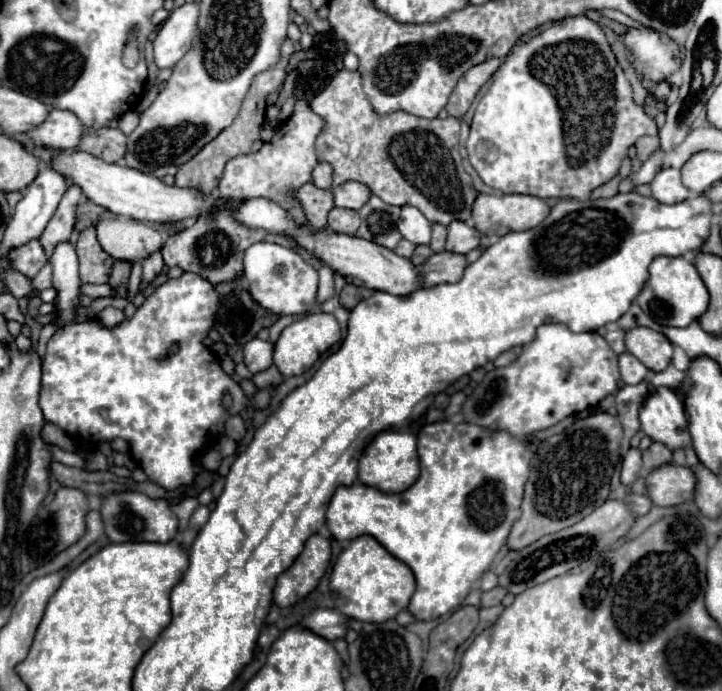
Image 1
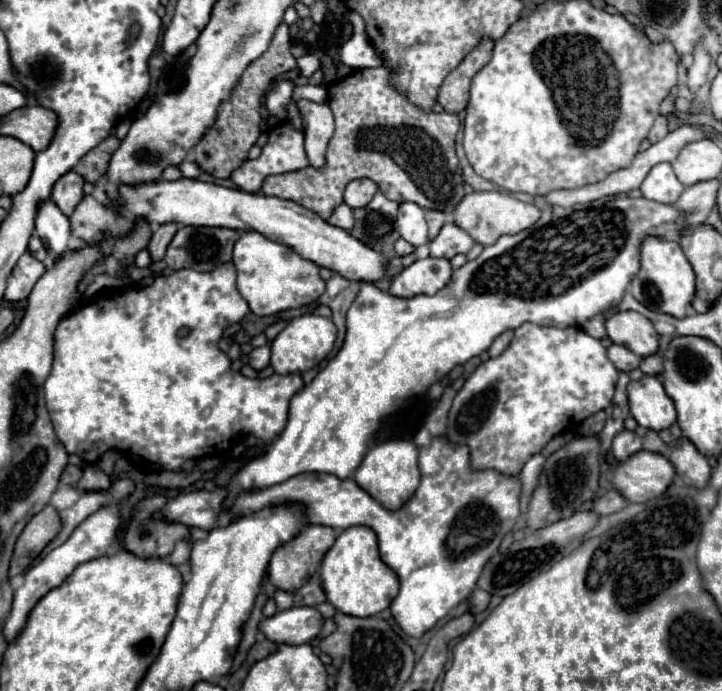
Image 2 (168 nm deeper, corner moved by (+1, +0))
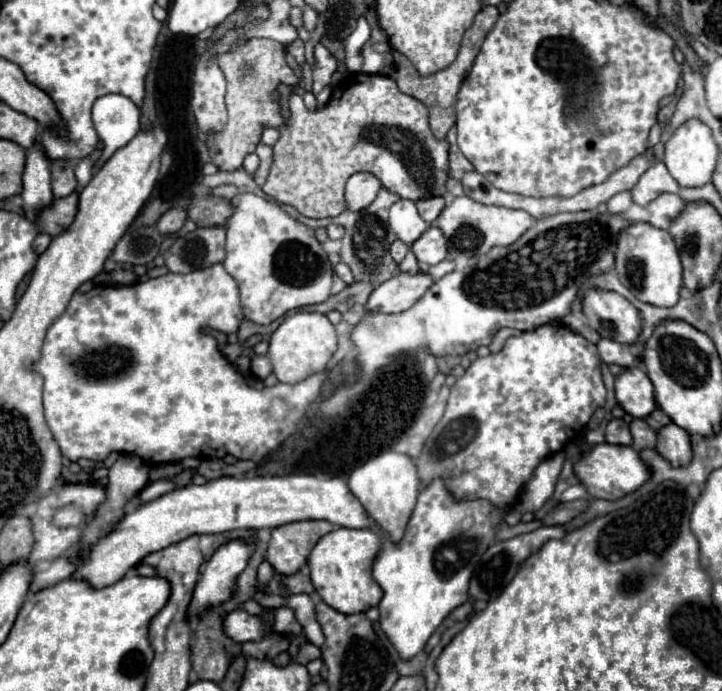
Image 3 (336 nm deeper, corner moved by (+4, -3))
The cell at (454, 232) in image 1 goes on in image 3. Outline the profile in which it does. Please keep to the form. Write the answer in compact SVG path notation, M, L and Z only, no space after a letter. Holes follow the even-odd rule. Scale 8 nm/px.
M431 225L413 245L411 245L415 257L421 261L421 265L437 265L447 257L445 247L445 235L439 227Z

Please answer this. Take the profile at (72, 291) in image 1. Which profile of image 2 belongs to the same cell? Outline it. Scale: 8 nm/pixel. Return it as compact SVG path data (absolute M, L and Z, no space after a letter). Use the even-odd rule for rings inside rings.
M52 200L42 202L38 208L36 236L40 236L40 240L44 242L50 264L58 262L70 250L68 218L58 210L58 206Z

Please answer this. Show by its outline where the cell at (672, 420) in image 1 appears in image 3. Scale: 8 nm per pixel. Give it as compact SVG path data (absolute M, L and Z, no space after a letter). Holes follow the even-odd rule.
M631 365L615 377L615 397L631 417L647 417L655 409L653 383L639 365Z

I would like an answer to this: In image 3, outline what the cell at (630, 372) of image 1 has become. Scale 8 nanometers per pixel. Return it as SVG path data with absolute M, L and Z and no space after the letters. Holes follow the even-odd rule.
M601 339L597 343L597 349L599 349L599 357L605 363L617 363L621 367L631 367L635 363L635 355L631 353L629 345L621 345L611 339Z

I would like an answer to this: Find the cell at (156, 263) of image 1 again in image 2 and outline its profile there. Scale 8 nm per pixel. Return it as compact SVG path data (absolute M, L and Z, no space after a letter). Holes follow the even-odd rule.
M162 224L154 234L152 234L152 240L150 240L150 246L148 246L148 252L150 252L150 258L152 262L160 262L166 254L166 248L172 240L172 236L176 234L178 226L176 224Z

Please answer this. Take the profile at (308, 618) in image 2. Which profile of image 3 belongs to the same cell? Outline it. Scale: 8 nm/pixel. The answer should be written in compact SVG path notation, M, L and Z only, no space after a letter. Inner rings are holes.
M235 609L235 611L225 615L223 631L235 643L259 641L259 639L263 639L269 633L265 623L259 617L253 617L247 611L243 611L243 609Z

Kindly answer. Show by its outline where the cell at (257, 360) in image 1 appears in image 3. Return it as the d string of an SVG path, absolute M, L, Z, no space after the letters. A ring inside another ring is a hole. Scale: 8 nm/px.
M255 355L251 359L251 371L259 377L259 379L265 379L269 373L271 373L271 363L265 355Z

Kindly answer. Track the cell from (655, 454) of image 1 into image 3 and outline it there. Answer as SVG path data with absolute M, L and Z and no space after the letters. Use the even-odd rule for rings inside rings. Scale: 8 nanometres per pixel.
M633 419L631 421L631 435L633 435L633 447L639 449L653 449L657 443L657 433L645 423L645 419Z

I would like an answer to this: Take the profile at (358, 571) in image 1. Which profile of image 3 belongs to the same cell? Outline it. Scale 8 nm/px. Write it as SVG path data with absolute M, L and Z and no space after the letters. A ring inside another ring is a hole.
M337 527L325 537L317 541L317 545L311 549L309 555L309 571L315 591L321 595L321 599L337 609L339 613L363 613L369 607L375 607L383 591L371 577L371 567L375 557L379 555L383 547L383 539L373 529L347 529Z

